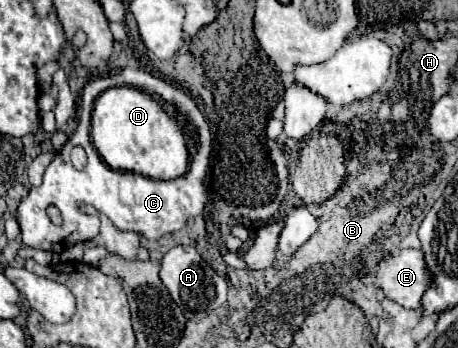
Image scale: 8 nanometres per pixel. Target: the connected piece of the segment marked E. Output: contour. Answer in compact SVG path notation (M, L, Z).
M401 250L395 256L387 256L375 272L375 286L383 288L385 296L411 310L421 308L421 298L433 282L423 250Z

